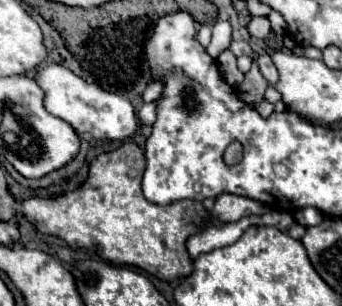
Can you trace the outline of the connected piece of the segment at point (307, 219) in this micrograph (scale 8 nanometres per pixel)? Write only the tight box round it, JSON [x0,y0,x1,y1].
[296,207,323,227]

